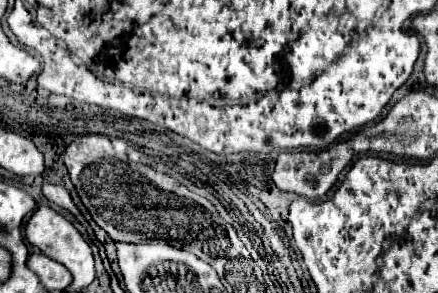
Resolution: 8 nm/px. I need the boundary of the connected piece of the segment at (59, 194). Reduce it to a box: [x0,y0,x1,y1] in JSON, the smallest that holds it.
[43,184,85,224]

